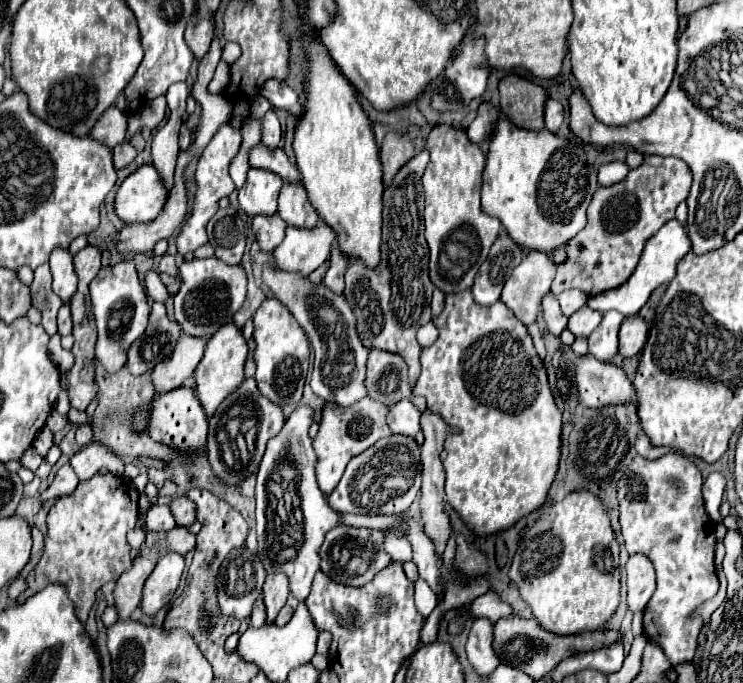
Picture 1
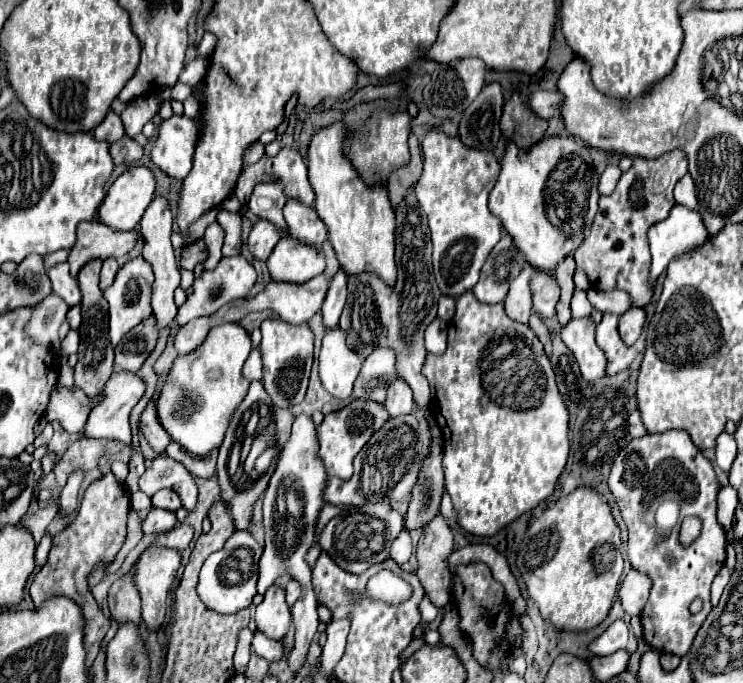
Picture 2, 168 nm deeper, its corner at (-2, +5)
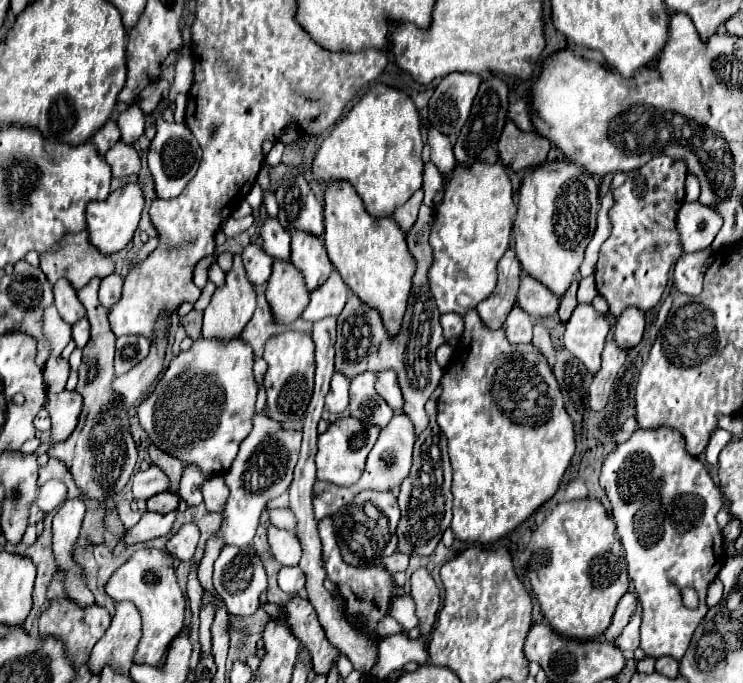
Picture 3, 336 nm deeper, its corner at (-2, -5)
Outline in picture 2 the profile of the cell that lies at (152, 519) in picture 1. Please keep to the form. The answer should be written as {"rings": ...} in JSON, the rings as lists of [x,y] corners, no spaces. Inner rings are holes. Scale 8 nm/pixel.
{"rings":[[[152,507],[148,517],[144,519],[144,533],[164,533],[176,525],[176,513]]]}

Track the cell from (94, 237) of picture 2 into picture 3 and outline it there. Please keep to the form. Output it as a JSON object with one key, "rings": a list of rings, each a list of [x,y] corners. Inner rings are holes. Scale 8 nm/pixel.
{"rings":[[[80,231],[60,241],[56,251],[40,255],[40,269],[50,283],[56,283],[60,277],[64,277],[74,289],[80,289],[92,277],[104,279],[106,275],[114,273],[114,263],[108,255],[102,255],[90,245],[88,231]]]}

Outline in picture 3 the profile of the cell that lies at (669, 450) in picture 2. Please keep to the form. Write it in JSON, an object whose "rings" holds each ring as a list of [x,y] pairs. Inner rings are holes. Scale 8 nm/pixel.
{"rings":[[[658,427],[658,429],[638,429],[634,435],[618,443],[612,453],[604,459],[600,485],[606,491],[612,517],[616,521],[618,537],[624,545],[626,561],[628,561],[628,575],[634,581],[638,599],[642,603],[642,643],[640,647],[646,655],[658,659],[662,655],[670,655],[674,659],[682,659],[686,653],[690,639],[706,615],[706,589],[722,569],[726,561],[724,551],[724,537],[720,527],[716,525],[716,513],[724,505],[724,495],[714,485],[708,469],[692,455],[686,453],[684,437],[676,429]],[[682,587],[694,587],[698,591],[698,607],[686,609],[680,599]]]}

